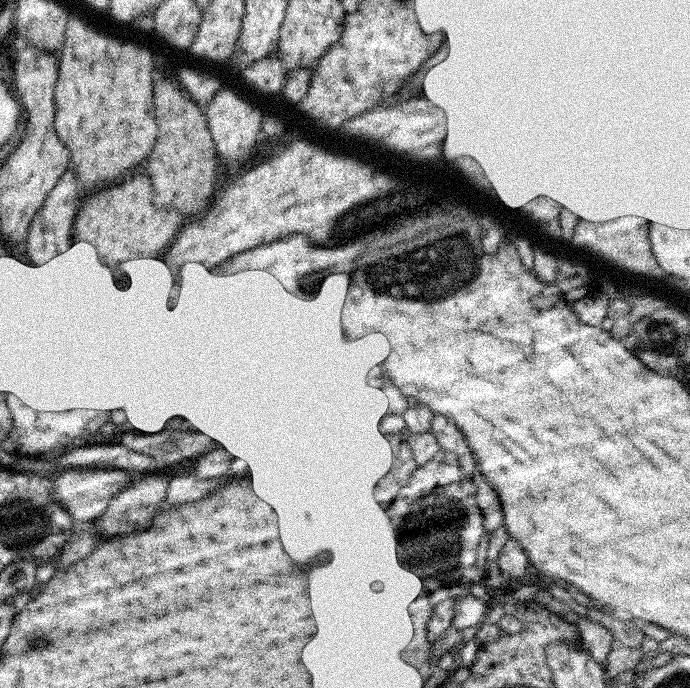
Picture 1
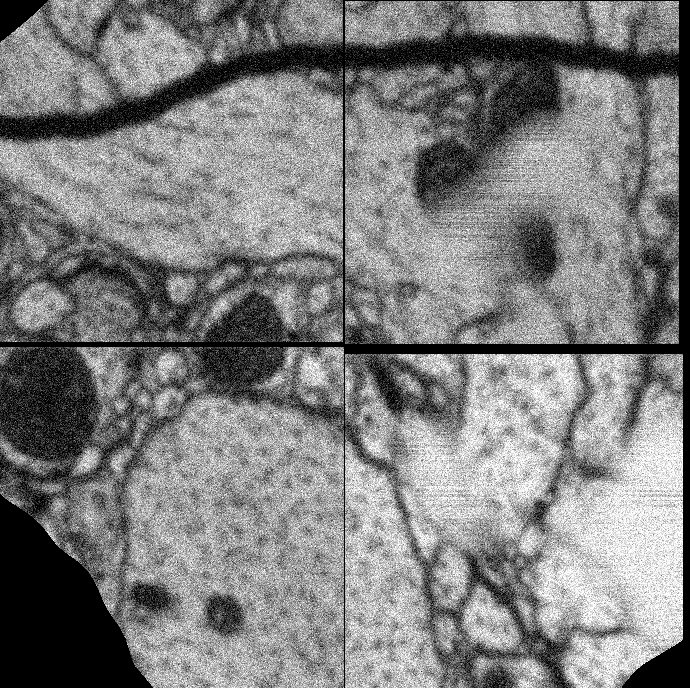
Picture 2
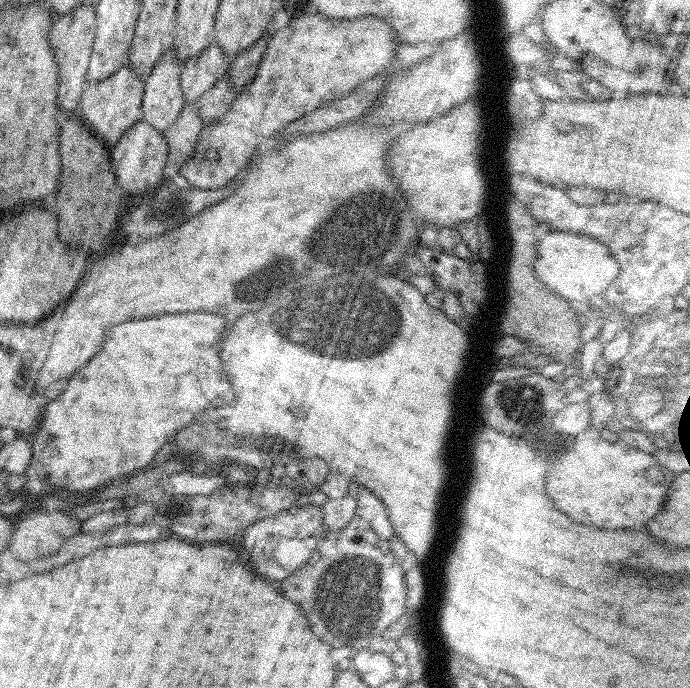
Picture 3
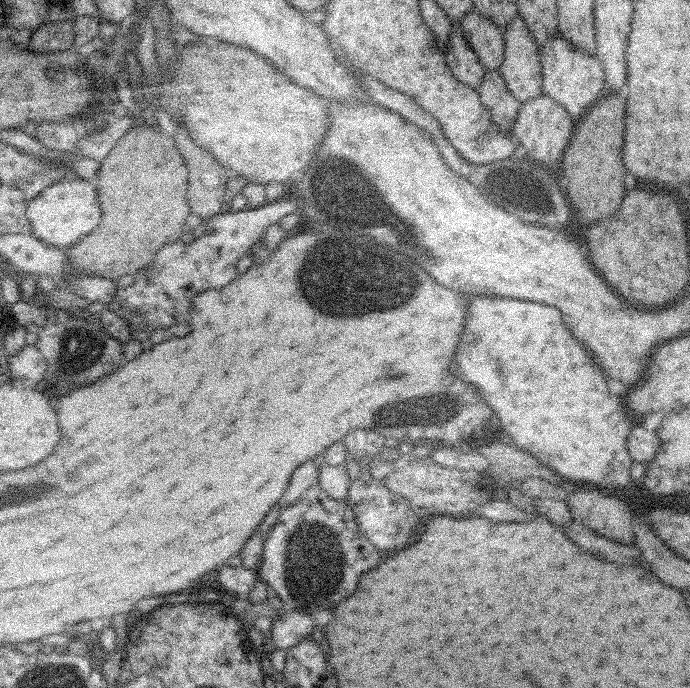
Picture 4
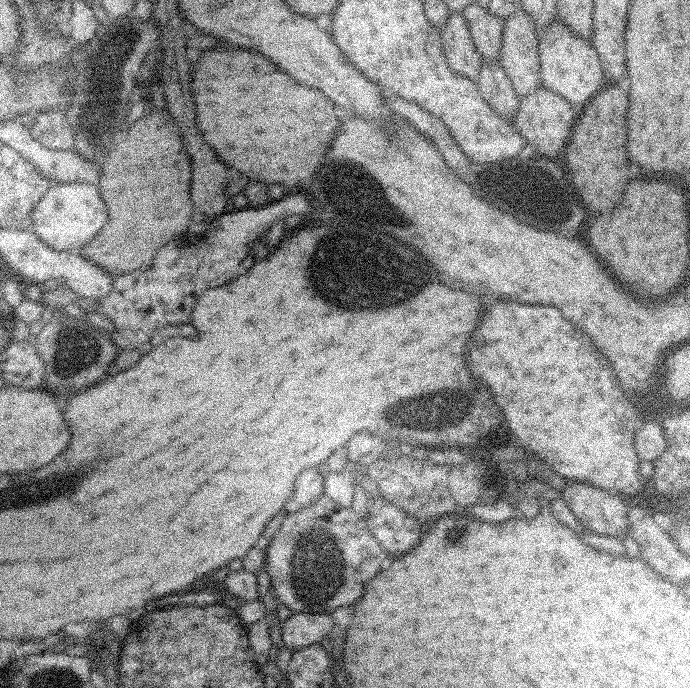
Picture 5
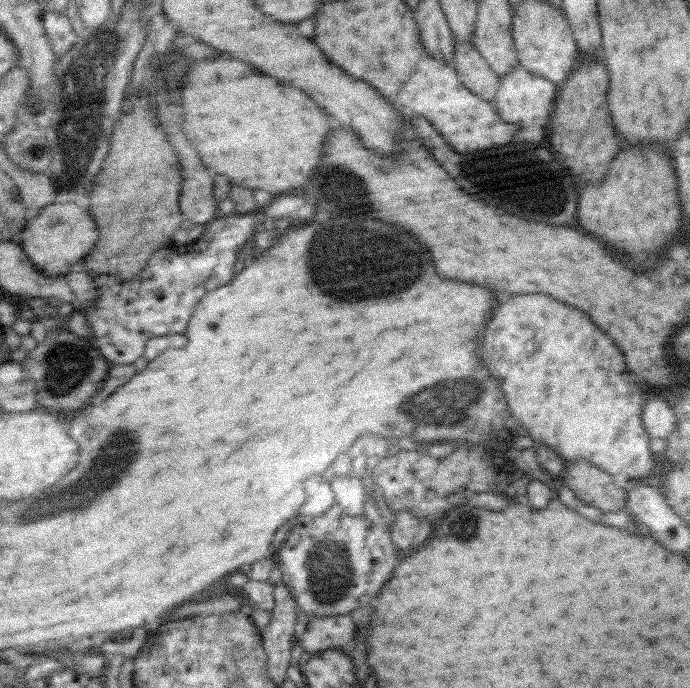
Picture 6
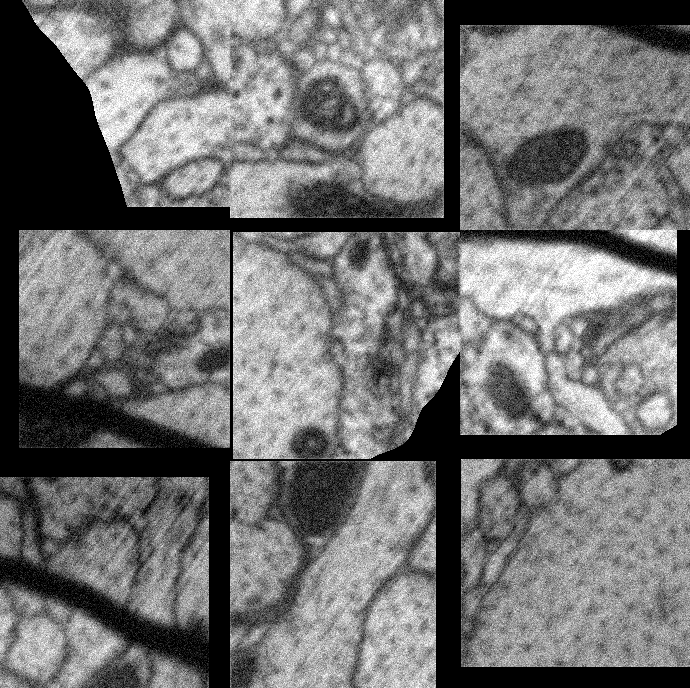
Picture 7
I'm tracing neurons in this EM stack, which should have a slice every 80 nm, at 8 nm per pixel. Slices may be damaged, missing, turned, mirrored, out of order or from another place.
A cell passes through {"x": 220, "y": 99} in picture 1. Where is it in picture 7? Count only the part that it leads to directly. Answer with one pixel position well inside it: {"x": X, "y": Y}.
{"x": 37, "y": 652}

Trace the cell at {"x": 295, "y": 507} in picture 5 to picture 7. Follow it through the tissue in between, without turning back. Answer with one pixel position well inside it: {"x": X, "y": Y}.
{"x": 469, "y": 327}

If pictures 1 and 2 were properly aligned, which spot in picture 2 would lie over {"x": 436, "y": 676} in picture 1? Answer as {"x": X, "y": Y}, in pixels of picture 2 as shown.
{"x": 133, "y": 422}

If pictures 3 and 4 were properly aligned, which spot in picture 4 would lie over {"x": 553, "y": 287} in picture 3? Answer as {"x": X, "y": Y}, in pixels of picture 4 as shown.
{"x": 77, "y": 232}

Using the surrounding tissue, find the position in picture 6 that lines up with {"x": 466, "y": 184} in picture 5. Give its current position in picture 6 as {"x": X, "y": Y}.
{"x": 450, "y": 176}

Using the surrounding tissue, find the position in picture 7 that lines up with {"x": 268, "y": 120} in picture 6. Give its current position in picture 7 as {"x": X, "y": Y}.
{"x": 39, "y": 303}

